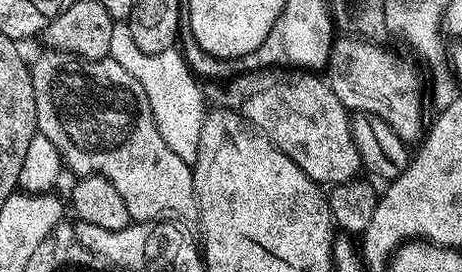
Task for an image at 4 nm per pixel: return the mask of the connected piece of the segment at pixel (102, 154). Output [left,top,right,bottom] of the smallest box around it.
[30,52,197,222]

